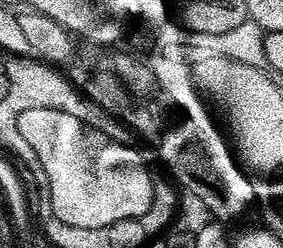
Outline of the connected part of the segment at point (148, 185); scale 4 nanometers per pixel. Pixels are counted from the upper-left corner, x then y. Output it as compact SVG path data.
M25 109L25 113L21 113L21 117L17 121L17 129L21 129L21 137L25 137L25 141L37 153L37 158L41 161L42 168L45 169L45 174L49 179L48 193L51 197L51 211L58 220L65 221L68 225L77 225L78 228L88 228L92 231L93 229L101 229L101 225L113 225L113 221L121 221L129 217L141 217L141 213L145 213L145 209L149 209L157 183L156 180L151 180L151 171L143 164L143 159L138 155L138 150L135 147L126 147L109 137L105 137L105 133L77 121L77 117L73 117L69 113L61 113L61 109Z

